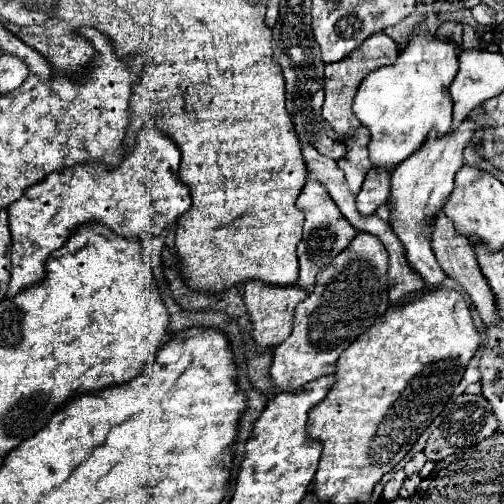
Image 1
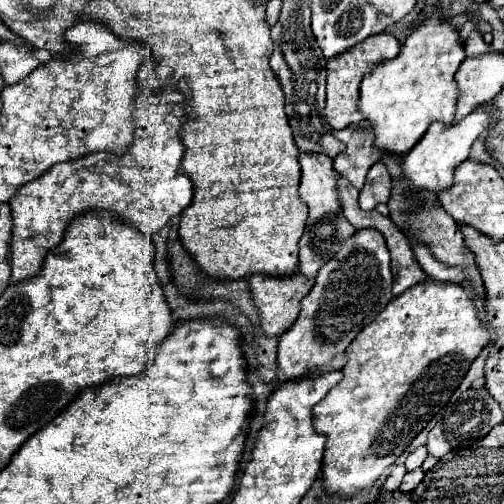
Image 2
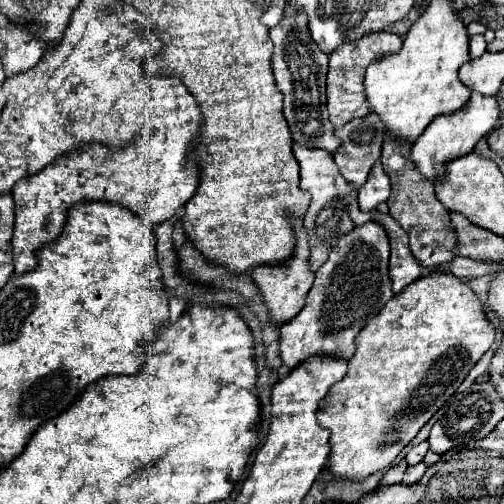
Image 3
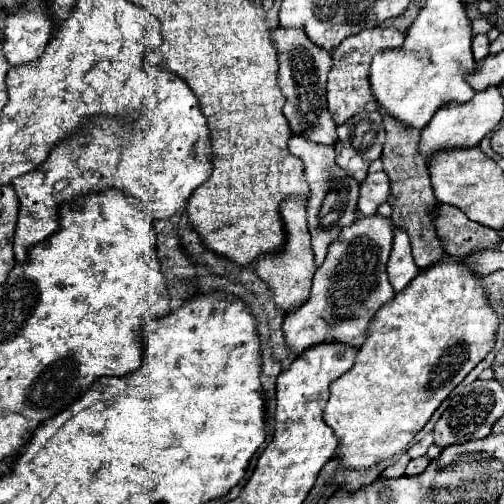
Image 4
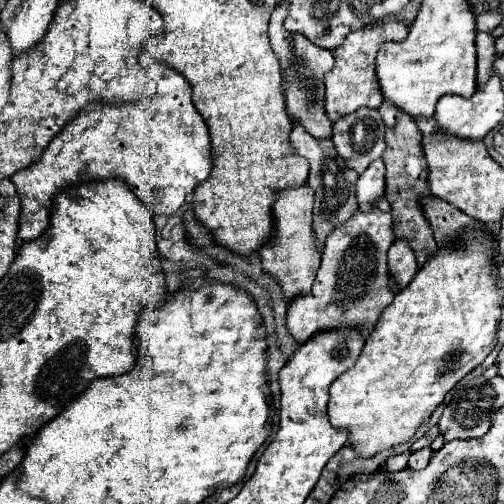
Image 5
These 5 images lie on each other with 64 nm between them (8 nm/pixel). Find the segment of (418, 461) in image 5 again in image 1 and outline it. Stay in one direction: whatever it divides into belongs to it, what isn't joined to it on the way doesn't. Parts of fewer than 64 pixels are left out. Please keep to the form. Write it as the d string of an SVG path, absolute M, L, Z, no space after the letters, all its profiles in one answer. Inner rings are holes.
M418 474L406 478L404 484L402 484L402 488L400 488L400 498L410 498L410 496L416 492L416 488L420 486L420 482L422 482L422 480L420 480Z

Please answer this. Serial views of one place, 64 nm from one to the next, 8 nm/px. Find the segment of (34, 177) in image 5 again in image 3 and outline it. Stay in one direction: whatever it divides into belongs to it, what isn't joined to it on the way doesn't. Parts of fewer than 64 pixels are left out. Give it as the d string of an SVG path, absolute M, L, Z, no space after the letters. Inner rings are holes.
M145 70L144 78L150 80L152 96L144 102L142 130L138 130L124 148L106 148L102 144L84 146L78 152L48 164L32 178L20 180L12 190L16 204L12 238L14 274L36 268L36 252L60 236L68 208L80 202L120 204L150 228L156 228L170 220L194 196L198 188L198 168L192 160L190 142L200 132L200 108L194 96L190 96L178 80L150 75Z

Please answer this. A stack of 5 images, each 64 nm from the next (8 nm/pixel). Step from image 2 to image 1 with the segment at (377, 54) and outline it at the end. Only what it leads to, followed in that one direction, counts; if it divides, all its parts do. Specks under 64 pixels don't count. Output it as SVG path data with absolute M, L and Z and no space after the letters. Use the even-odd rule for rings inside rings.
M372 34L368 40L364 40L364 44L360 44L360 48L356 48L354 52L350 52L350 56L346 56L340 62L328 64L326 72L324 72L324 106L322 106L322 116L324 120L330 122L330 126L336 132L336 140L344 140L344 136L350 136L352 132L356 132L360 128L360 122L356 120L356 116L352 114L352 100L354 94L360 86L360 82L376 68L386 66L396 62L398 58L398 48L396 42L392 38L388 38L386 34Z

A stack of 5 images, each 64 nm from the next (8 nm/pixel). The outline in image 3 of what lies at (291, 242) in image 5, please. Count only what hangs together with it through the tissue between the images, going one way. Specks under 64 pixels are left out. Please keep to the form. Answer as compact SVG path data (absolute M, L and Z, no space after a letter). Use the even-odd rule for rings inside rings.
M296 226L296 232L298 232L298 244L296 244L294 256L288 260L288 264L280 264L280 266L274 266L274 268L256 266L252 270L252 280L258 284L262 300L268 308L270 322L272 322L272 326L278 326L278 328L282 324L286 324L288 318L296 316L302 310L304 298L314 284L314 274L308 270L308 254L310 252L308 252L308 242L306 242L306 230L302 226Z

